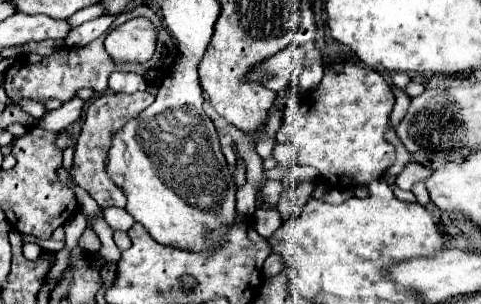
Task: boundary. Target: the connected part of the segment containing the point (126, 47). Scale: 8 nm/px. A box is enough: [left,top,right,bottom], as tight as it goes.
[106,17,156,63]

